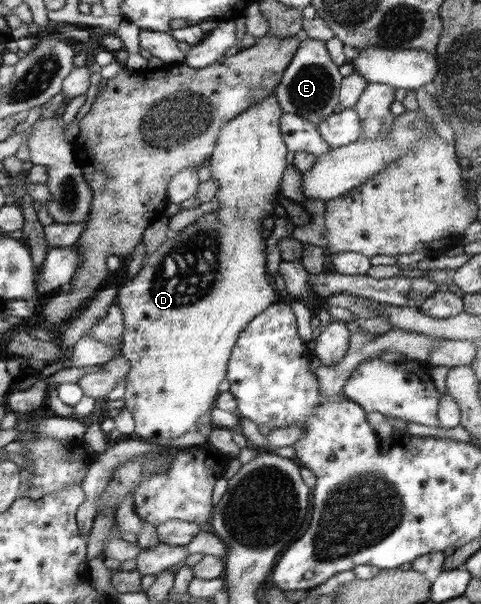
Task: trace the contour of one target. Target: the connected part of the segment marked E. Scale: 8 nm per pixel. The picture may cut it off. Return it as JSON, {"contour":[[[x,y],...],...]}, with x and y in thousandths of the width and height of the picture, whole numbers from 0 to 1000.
{"contour":[[[630,55],[622,63],[626,78],[599,108],[572,156],[593,187],[620,190],[661,207],[672,197],[692,190],[694,177],[703,174],[703,151],[709,151],[711,127],[703,121],[705,109],[686,98],[678,84],[676,68],[642,63]]]}

